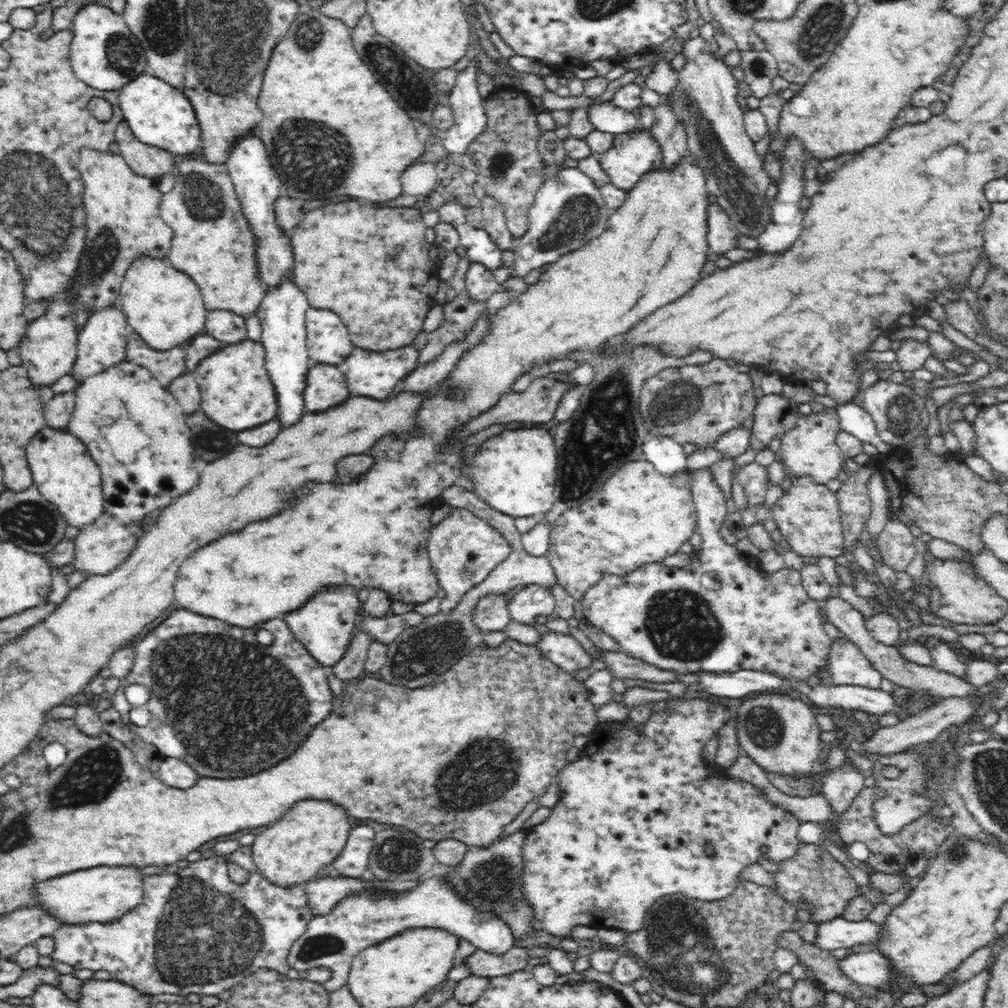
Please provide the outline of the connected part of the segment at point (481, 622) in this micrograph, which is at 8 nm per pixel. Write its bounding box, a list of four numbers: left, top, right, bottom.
[473,595,510,634]

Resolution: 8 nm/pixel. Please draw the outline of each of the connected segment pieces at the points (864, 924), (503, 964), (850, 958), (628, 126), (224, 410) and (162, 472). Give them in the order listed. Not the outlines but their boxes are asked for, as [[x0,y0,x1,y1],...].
[[815,917,881,953],[454,946,528,978],[838,948,889,987],[586,101,644,135],[192,339,278,430],[67,360,201,525]]

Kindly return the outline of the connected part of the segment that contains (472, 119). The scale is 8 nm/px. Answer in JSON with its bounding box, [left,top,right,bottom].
[441,59,487,154]

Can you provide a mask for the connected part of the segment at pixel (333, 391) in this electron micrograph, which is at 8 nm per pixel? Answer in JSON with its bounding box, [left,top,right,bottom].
[303,363,348,413]

